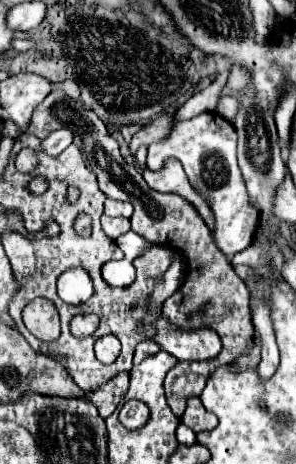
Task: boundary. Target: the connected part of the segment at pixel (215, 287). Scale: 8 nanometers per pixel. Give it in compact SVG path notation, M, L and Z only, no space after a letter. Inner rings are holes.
M55 88L33 112L35 118L35 134L39 138L45 138L49 132L59 128L75 130L75 134L83 140L83 150L87 156L87 162L91 170L97 176L99 188L109 198L119 198L125 202L131 202L135 206L135 212L131 216L131 230L143 236L151 244L163 244L173 248L175 252L183 254L185 258L185 280L181 288L163 304L163 314L169 318L169 322L183 326L183 328L201 328L209 326L213 328L223 342L223 350L217 354L217 358L209 358L205 362L179 362L167 376L167 404L173 410L173 414L179 418L185 412L187 400L191 396L199 396L205 388L207 378L223 364L229 364L235 360L247 346L247 342L255 336L253 322L251 322L251 310L249 310L249 290L245 282L235 274L233 266L229 264L227 256L217 250L217 244L211 238L209 228L205 226L203 218L197 214L193 206L189 206L187 200L179 198L177 194L161 194L147 186L141 172L123 160L119 154L119 144L111 138L107 132L103 120L93 114L93 110L83 108L79 100L71 100L65 96L63 90Z

